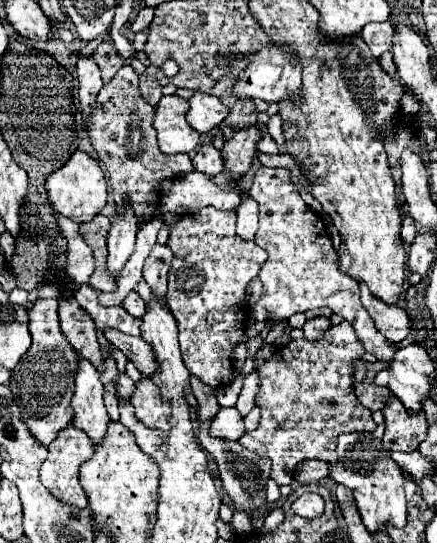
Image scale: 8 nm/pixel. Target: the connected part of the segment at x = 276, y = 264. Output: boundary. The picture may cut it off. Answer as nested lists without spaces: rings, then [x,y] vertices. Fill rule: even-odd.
[[[260,166],[248,194],[260,206],[260,228],[254,242],[268,252],[268,260],[258,274],[264,292],[252,306],[256,322],[266,322],[270,314],[282,320],[296,312],[328,306],[334,314],[342,316],[354,326],[366,352],[374,354],[378,360],[392,360],[396,348],[390,346],[376,330],[374,320],[360,302],[358,282],[340,270],[340,258],[332,246],[332,240],[328,234],[322,234],[324,222],[298,196],[298,188],[292,184],[290,172],[284,168]]]

